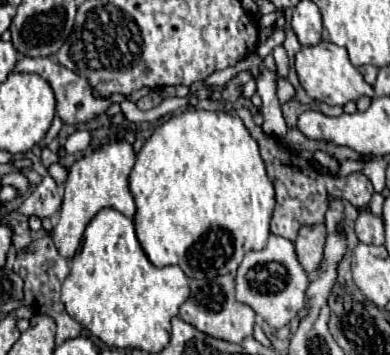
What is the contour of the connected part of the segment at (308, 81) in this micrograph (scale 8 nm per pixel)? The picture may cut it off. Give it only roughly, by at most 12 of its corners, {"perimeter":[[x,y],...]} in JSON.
{"perimeter":[[302,47],[296,71],[306,93],[342,107],[374,97],[342,47]]}

